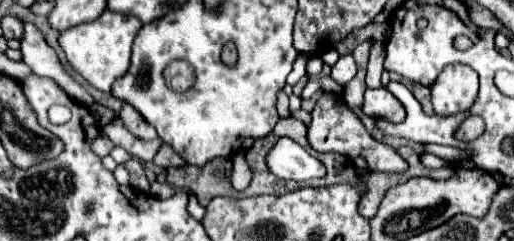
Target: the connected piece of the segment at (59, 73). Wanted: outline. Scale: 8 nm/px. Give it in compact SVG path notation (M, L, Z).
M24 22L26 26L26 32L24 32L24 38L22 38L22 54L24 54L24 62L38 74L38 76L48 76L52 80L56 80L58 84L62 84L64 88L70 86L70 94L72 98L76 98L78 102L82 102L84 106L90 106L94 100L92 96L74 80L70 78L62 64L58 62L58 56L56 52L46 44L46 40L42 38L40 30L36 26L32 26L30 22Z

